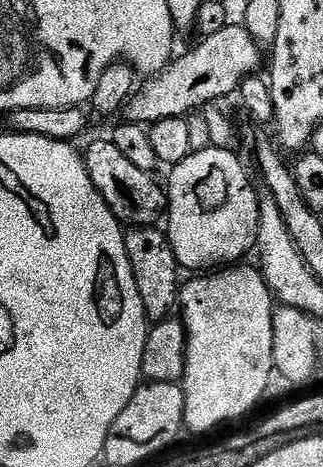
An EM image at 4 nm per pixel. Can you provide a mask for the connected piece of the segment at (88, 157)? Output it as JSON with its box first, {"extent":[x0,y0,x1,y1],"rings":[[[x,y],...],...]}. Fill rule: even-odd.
{"extent":[83,140,167,227],"rings":[[[111,140],[93,142],[89,147],[84,147],[83,157],[95,188],[122,227],[157,226],[162,221],[167,210],[167,194],[162,183],[160,186],[150,171],[135,168],[135,164],[131,164],[131,160],[127,160],[127,156],[123,156]]]}

